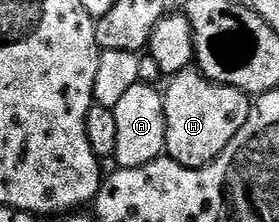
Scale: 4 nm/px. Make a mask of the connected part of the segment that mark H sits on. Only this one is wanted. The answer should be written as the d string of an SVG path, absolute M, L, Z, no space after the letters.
M189 68L171 75L168 87L163 87L164 111L166 112L167 157L186 168L201 170L208 166L242 132L242 124L252 111L253 99L238 88L223 86L204 77L199 69Z

